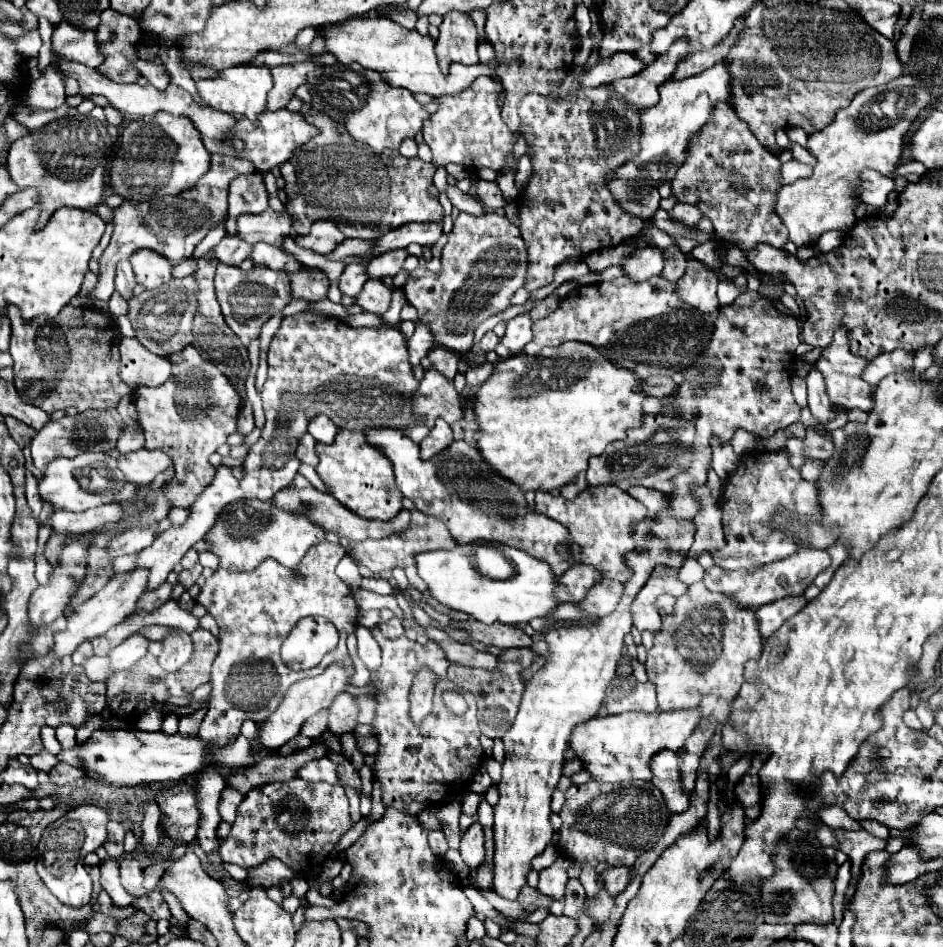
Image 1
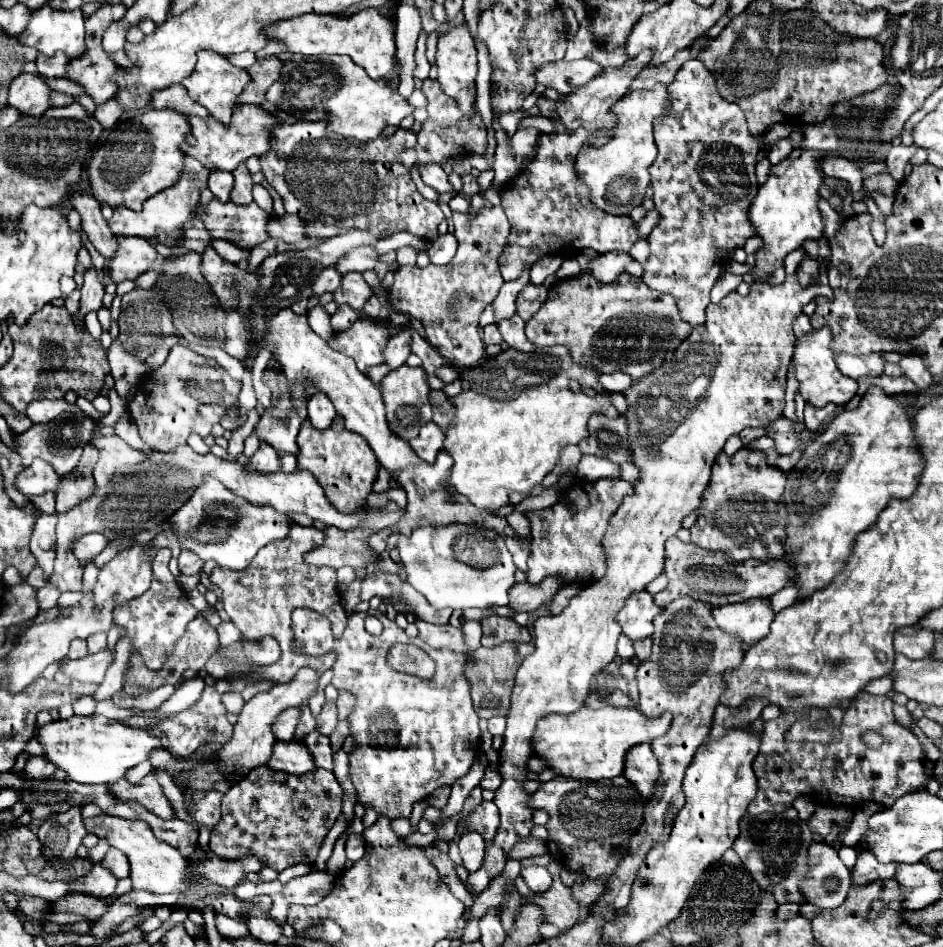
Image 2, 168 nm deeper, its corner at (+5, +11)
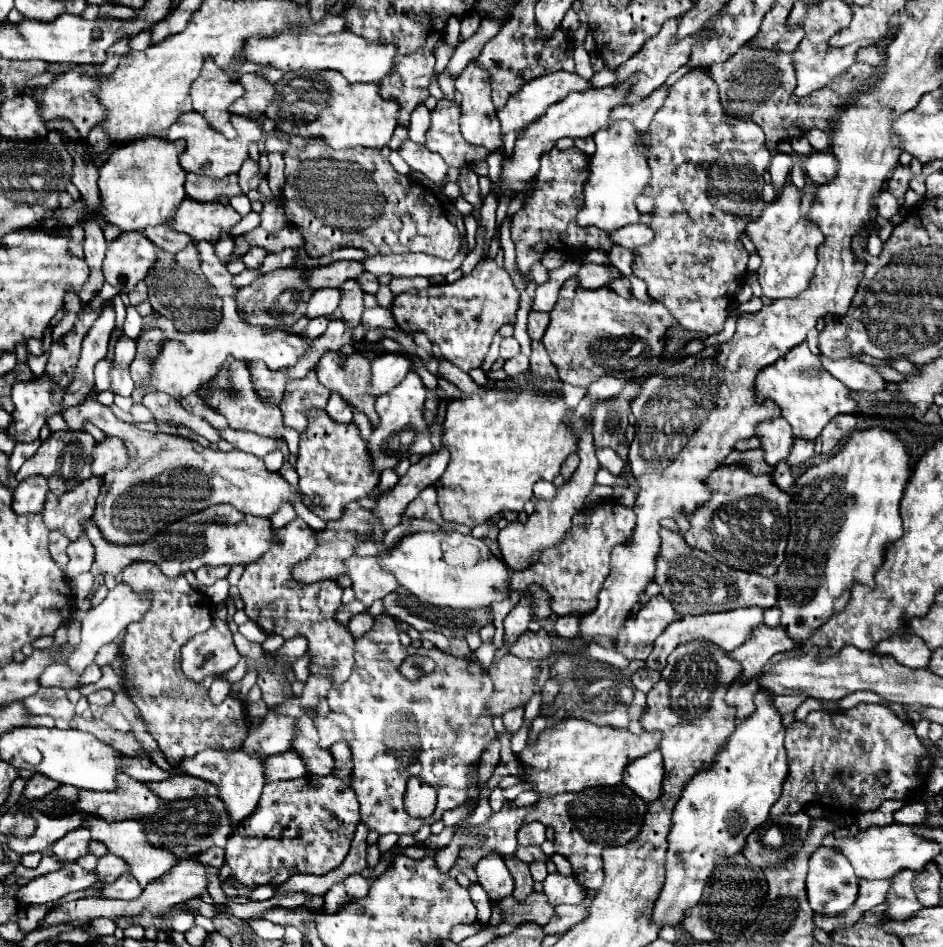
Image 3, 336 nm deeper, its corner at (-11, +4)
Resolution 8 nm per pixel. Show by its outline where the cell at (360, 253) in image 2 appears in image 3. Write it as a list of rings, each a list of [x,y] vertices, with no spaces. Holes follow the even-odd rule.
[[[334,261],[326,267],[318,267],[310,273],[310,285],[314,289],[320,287],[340,287],[340,283],[348,279],[356,279],[364,273],[364,265],[360,261]]]

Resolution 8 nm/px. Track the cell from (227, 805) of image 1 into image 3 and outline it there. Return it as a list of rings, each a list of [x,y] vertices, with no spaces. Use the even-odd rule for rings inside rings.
[[[192,797],[192,799],[164,803],[158,813],[144,817],[142,823],[146,827],[146,833],[150,835],[150,841],[154,845],[170,849],[178,859],[180,857],[192,857],[204,849],[210,849],[210,847],[226,847],[226,839],[232,833],[232,821],[228,819],[228,809],[224,807],[224,803],[220,803],[218,797]]]

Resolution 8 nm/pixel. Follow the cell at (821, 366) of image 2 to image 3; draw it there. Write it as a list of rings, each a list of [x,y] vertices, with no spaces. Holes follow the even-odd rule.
[[[806,343],[792,349],[786,357],[776,361],[774,365],[762,369],[756,377],[756,393],[760,401],[762,399],[776,401],[778,407],[782,409],[782,417],[792,425],[794,437],[802,439],[816,439],[824,429],[824,425],[836,415],[856,411],[856,401],[852,401],[850,389],[820,367],[820,357],[814,355]],[[808,381],[812,383],[814,389],[806,387]]]

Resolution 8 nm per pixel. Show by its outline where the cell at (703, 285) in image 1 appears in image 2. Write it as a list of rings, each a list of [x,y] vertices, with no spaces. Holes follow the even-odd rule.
[[[688,60],[676,72],[674,82],[668,86],[670,108],[664,116],[658,116],[654,122],[654,138],[658,146],[658,158],[650,168],[650,186],[654,188],[654,208],[660,214],[658,224],[648,236],[650,254],[642,266],[642,282],[658,292],[672,294],[680,304],[680,316],[692,328],[704,324],[704,312],[710,304],[710,290],[716,280],[722,276],[720,258],[726,258],[734,248],[742,248],[748,238],[754,236],[752,226],[748,224],[750,200],[756,196],[756,154],[758,142],[750,146],[744,140],[752,140],[746,130],[744,114],[740,106],[726,102],[716,92],[714,76],[700,64],[700,60]]]

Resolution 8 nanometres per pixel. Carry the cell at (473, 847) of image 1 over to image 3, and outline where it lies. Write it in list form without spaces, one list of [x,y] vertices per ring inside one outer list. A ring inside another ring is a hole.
[[[486,855],[486,859],[480,859],[480,863],[476,863],[476,875],[478,883],[484,887],[490,899],[500,901],[510,897],[514,891],[514,881],[502,855]]]

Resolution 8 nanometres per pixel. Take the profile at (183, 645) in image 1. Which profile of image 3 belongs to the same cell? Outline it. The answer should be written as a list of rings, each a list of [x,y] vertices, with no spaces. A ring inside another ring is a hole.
[[[150,561],[130,563],[124,567],[122,579],[128,581],[132,589],[152,589],[154,593],[152,609],[142,621],[128,625],[120,651],[128,657],[124,689],[140,709],[142,719],[150,725],[150,735],[162,747],[166,761],[176,765],[180,759],[192,757],[204,749],[240,749],[248,735],[242,701],[226,697],[214,707],[198,683],[182,679],[180,671],[166,673],[166,669],[180,669],[180,647],[186,643],[186,637],[194,637],[210,627],[212,605],[208,597],[192,589],[184,575],[172,579]]]

